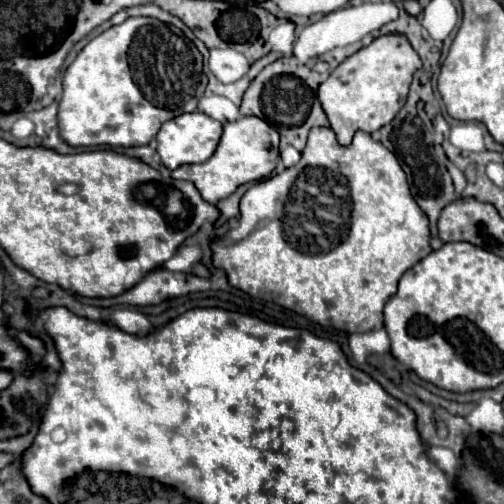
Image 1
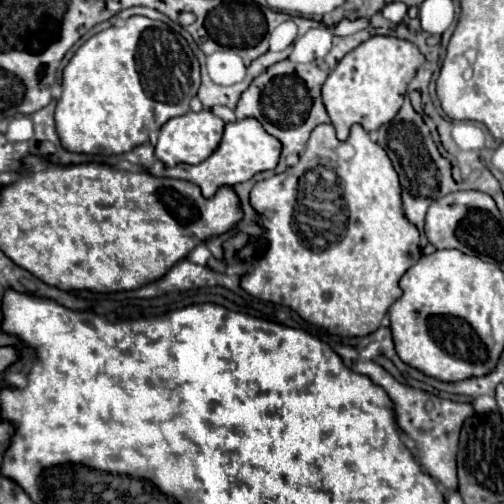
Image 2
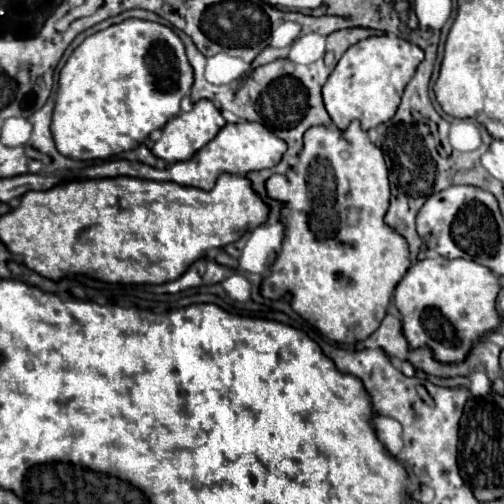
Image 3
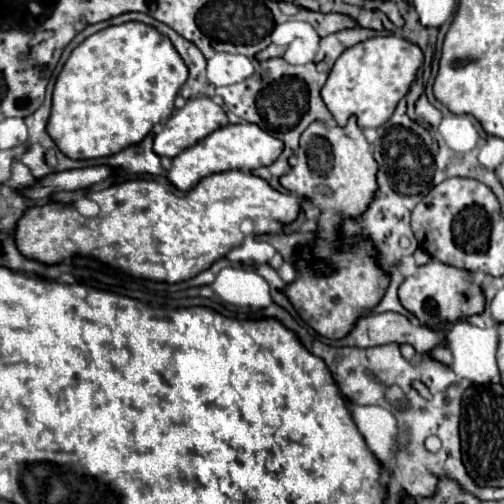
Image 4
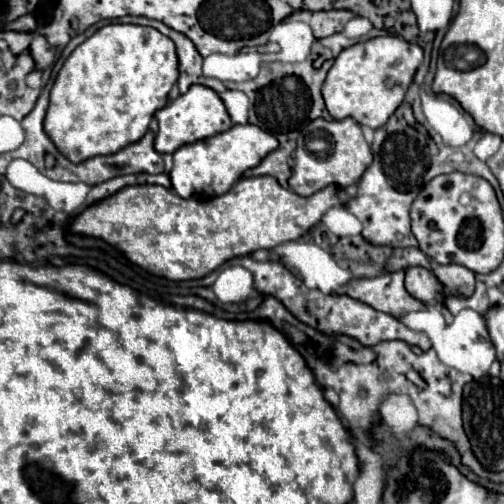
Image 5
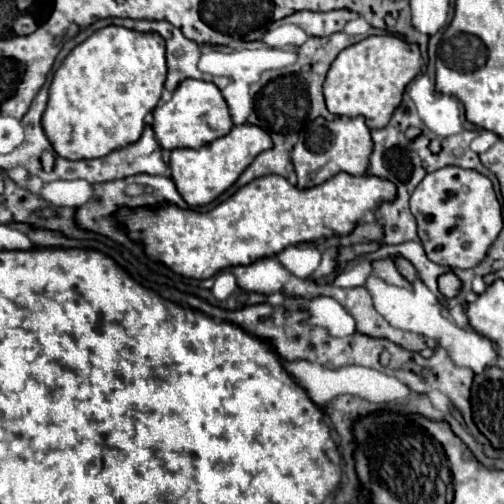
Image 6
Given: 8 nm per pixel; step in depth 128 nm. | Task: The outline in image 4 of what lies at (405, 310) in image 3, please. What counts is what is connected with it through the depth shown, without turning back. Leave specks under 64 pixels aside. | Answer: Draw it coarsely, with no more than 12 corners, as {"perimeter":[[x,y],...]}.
{"perimeter":[[418,266],[398,298],[432,330],[482,314],[468,270]]}

